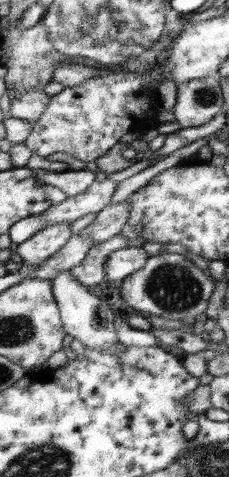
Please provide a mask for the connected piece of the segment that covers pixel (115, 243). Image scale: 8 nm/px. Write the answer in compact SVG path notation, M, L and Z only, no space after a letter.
M118 233L103 243L93 244L83 262L71 269L71 276L85 287L97 285L102 281L107 282L107 279L104 279L105 261L113 251L126 248L128 240L128 237Z

